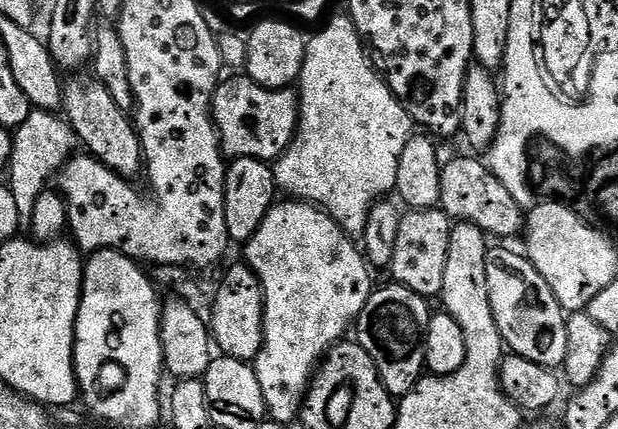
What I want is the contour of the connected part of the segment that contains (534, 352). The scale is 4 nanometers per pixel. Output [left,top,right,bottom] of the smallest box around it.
[487,248,567,370]

